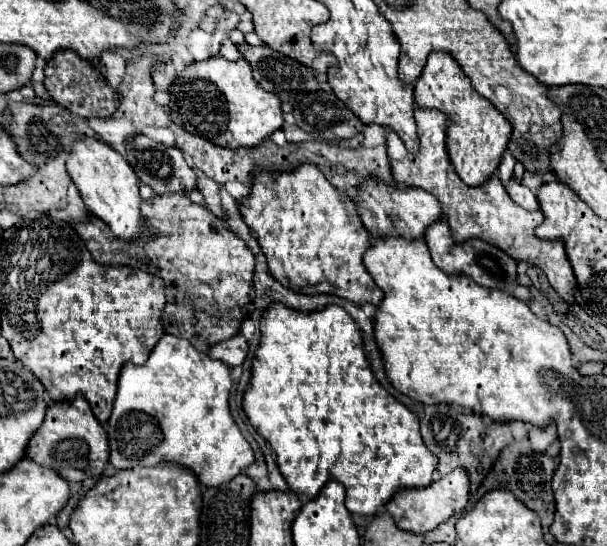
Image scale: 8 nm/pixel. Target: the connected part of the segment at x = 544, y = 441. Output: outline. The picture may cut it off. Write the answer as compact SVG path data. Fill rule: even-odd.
M550 426L548 430L530 428L528 440L530 440L530 446L532 446L534 452L544 452L556 440L556 428L554 426Z

